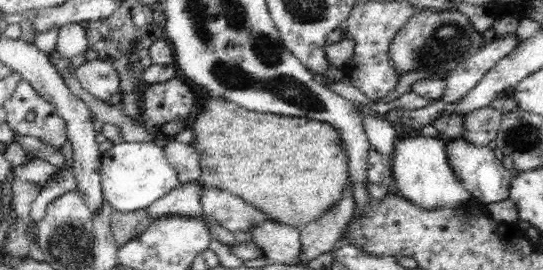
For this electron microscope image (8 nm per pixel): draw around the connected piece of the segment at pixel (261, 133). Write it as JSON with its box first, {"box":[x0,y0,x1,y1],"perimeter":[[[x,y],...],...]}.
{"box":[189,96,349,229],"perimeter":[[[209,96],[189,128],[193,133],[191,146],[197,151],[202,170],[199,181],[205,187],[214,187],[242,198],[278,224],[299,229],[308,226],[324,218],[344,197],[349,158],[341,134],[332,124],[315,119],[242,111],[242,107],[226,101],[226,98]]]}

